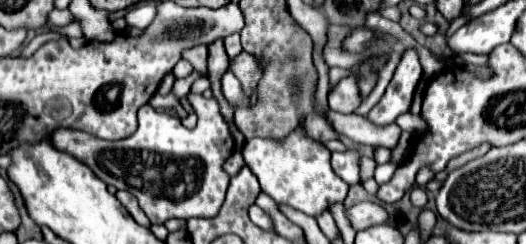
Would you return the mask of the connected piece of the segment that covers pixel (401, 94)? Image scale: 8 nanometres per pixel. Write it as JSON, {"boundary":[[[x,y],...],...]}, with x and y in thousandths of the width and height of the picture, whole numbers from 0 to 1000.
{"boundary":[[[772,197],[764,213],[764,246],[730,377],[722,418],[700,459],[700,492],[734,516],[745,508],[760,467],[776,459],[783,426],[783,385],[802,311],[802,262],[798,230],[787,197]]]}

